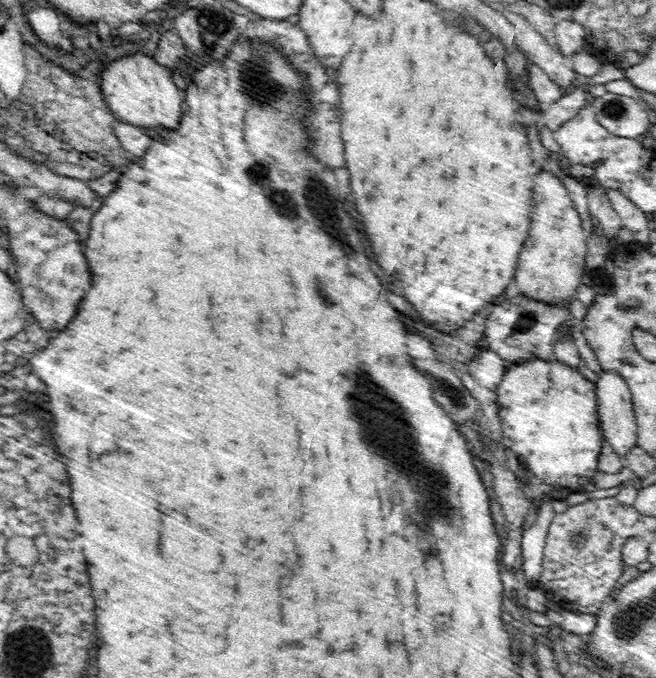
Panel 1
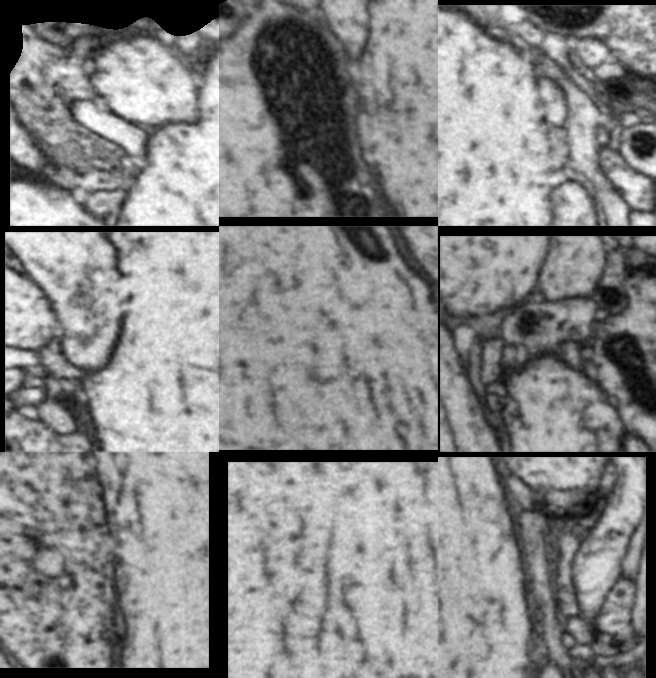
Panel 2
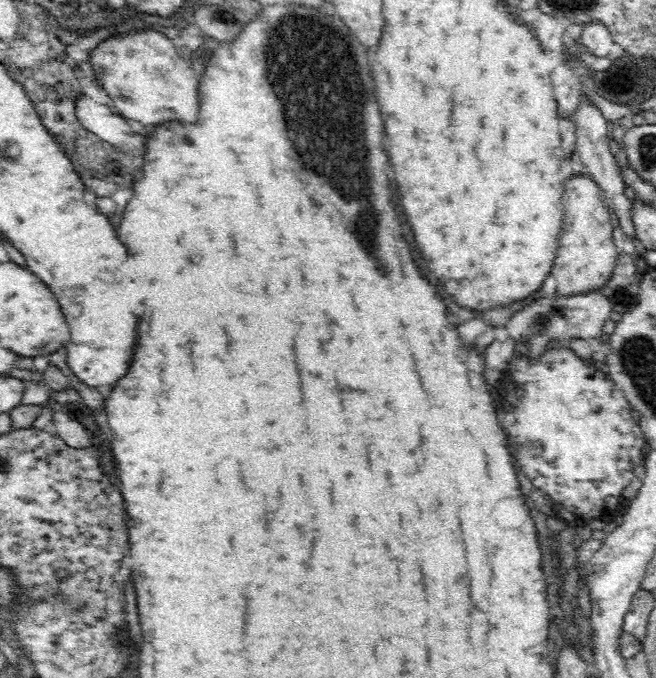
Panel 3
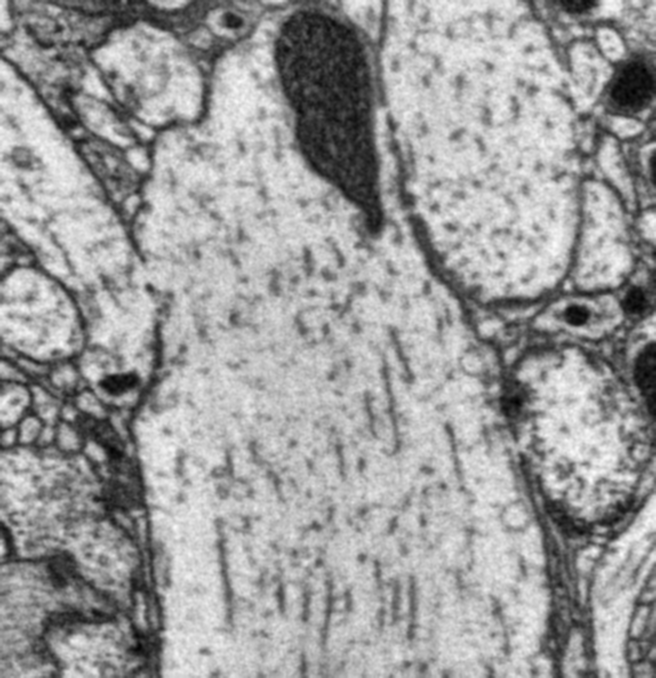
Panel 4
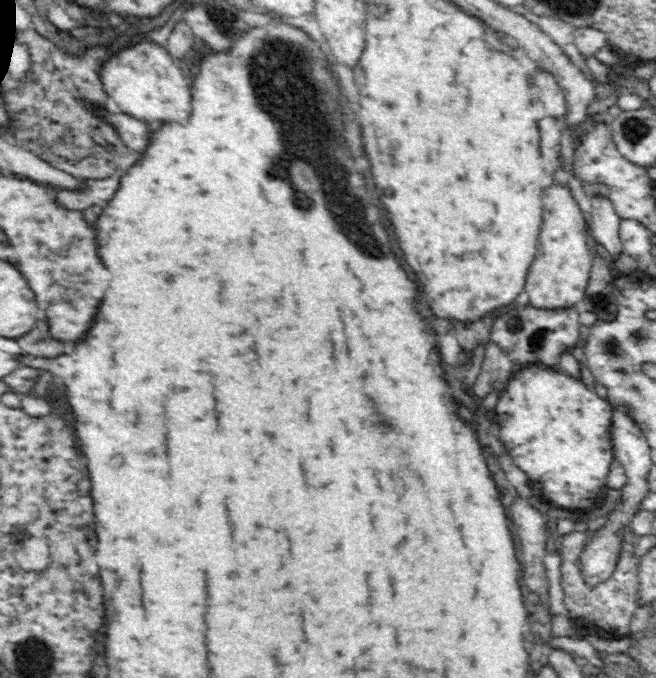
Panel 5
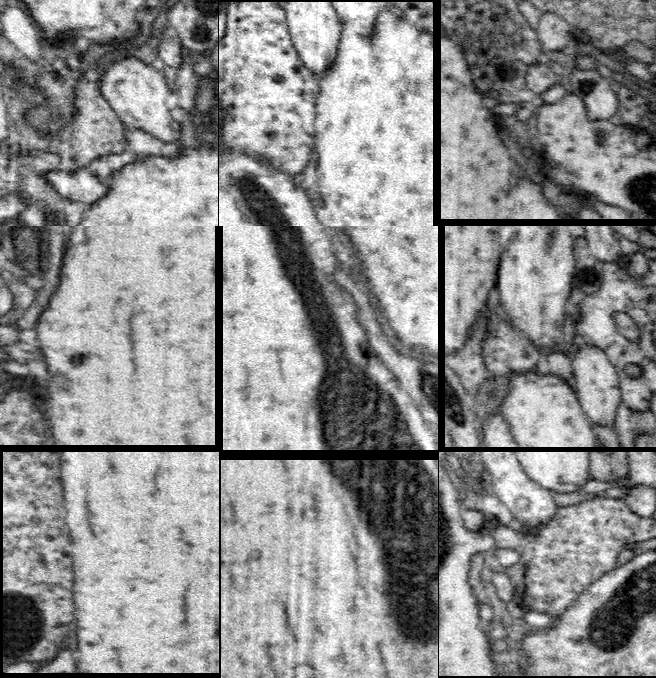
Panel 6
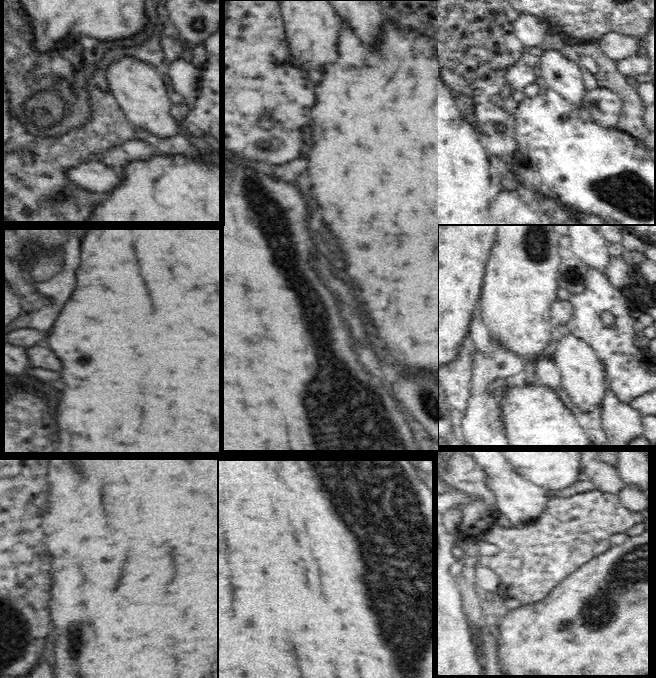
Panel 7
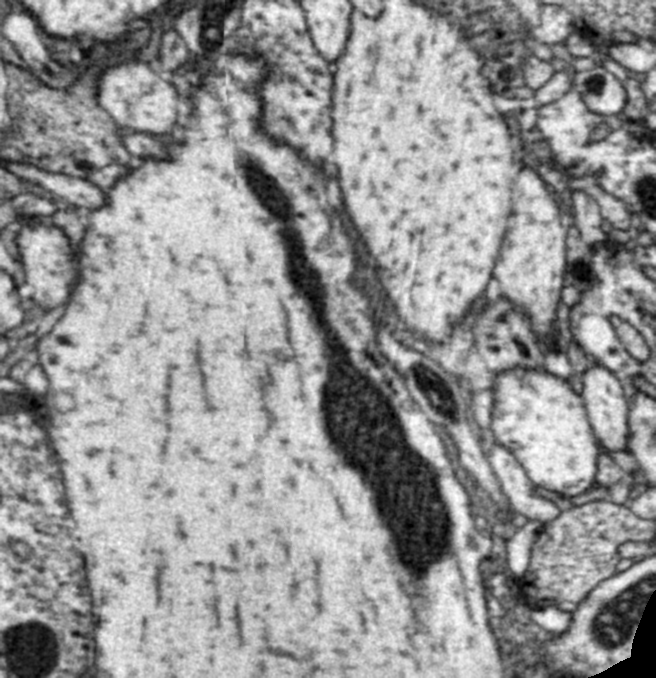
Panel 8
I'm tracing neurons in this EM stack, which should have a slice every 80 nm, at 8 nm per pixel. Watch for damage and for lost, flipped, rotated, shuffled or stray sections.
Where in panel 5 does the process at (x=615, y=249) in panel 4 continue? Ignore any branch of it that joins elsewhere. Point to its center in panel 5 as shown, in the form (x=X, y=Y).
(x=557, y=279)

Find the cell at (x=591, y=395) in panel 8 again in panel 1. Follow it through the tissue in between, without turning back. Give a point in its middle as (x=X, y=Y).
(x=615, y=417)

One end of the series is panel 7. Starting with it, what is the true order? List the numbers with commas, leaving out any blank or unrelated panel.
7, 6, 8, 1, 5, 2, 3, 4

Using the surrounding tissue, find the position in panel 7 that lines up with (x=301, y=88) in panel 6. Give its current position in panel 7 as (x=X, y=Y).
(x=307, y=81)

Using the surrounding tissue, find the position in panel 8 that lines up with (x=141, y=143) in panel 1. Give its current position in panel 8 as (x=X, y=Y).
(x=141, y=146)

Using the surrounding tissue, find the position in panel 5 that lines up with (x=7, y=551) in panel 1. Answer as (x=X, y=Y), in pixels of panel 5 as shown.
(x=6, y=546)

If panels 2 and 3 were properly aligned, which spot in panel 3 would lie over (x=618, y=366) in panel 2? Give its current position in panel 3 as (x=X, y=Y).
(x=624, y=366)

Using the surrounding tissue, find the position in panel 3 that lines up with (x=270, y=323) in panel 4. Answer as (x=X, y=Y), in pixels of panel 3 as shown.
(x=271, y=321)

